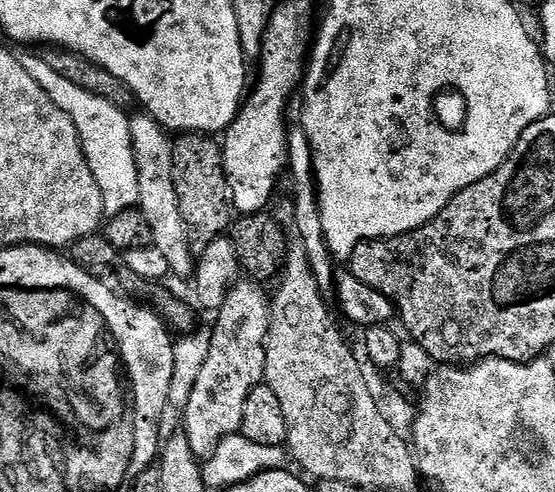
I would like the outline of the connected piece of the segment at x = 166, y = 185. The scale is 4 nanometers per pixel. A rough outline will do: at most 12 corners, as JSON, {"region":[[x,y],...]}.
{"region":[[130,117],[139,211],[176,276],[196,257],[173,186],[172,137]]}

